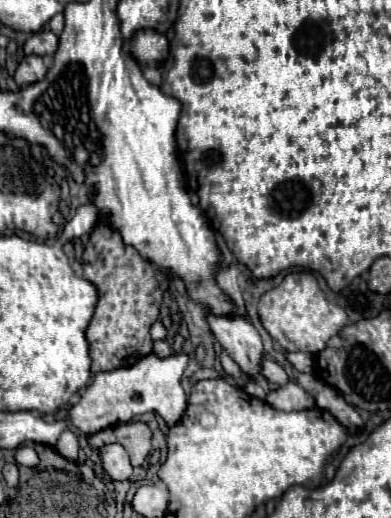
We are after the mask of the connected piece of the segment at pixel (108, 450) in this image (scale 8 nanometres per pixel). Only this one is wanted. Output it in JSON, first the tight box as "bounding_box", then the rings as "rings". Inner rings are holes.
{"bounding_box":[100,443,132,481],"rings":[[[112,443],[112,445],[104,445],[100,449],[100,459],[102,459],[102,467],[104,471],[114,479],[114,481],[126,481],[132,475],[132,465],[128,459],[128,453],[124,451],[122,445]]]}

